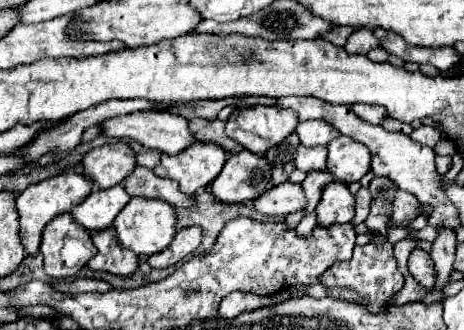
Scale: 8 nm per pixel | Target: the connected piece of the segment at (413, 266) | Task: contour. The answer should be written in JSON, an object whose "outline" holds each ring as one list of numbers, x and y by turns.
{"outline":[[416,248,410,252,410,258,408,258,408,270,412,274,412,278,424,286,424,288,430,288,430,284,434,284,434,268,430,264,430,254,424,252,422,248]]}

